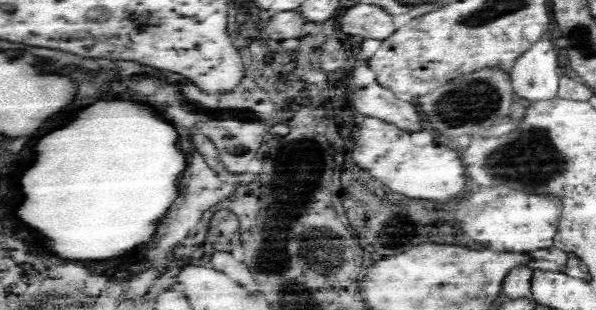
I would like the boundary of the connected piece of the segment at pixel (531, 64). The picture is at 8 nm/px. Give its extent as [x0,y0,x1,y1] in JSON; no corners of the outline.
[509,36,559,104]

